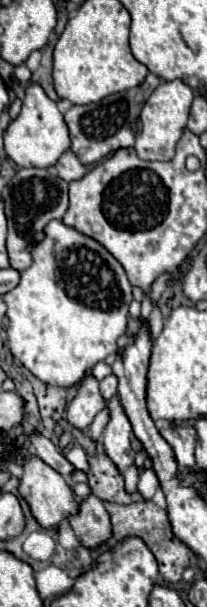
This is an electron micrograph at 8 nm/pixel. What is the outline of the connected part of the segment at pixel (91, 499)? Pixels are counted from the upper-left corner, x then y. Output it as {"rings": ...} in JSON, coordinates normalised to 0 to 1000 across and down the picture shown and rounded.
{"rings":[[[430,815],[382,829],[382,845],[333,855],[372,891],[411,904],[469,904],[536,885],[536,858],[527,845],[498,835],[498,825],[459,815]]]}

